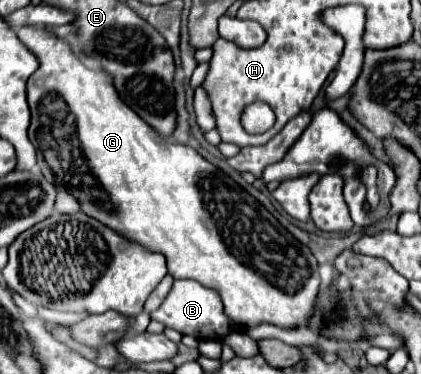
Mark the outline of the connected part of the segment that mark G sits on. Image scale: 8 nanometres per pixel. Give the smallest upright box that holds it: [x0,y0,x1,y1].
[16,26,320,328]

